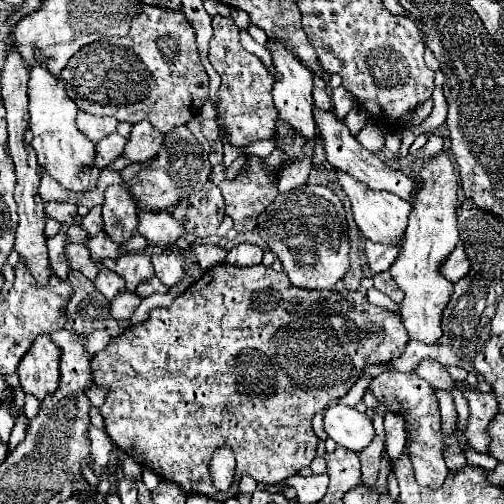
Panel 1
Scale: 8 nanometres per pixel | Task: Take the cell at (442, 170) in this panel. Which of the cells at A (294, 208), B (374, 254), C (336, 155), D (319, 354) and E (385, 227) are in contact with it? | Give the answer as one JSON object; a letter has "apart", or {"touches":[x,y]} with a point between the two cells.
{"A":"apart","B":{"touches":[395,258]},"C":{"touches":[413,192]},"D":{"touches":[404,325]},"E":{"touches":[407,222]}}

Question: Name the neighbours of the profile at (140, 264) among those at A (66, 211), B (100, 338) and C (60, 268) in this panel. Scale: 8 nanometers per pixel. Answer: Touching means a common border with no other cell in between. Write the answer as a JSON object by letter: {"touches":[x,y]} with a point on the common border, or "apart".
{"A":"apart","B":"apart","C":"apart"}

